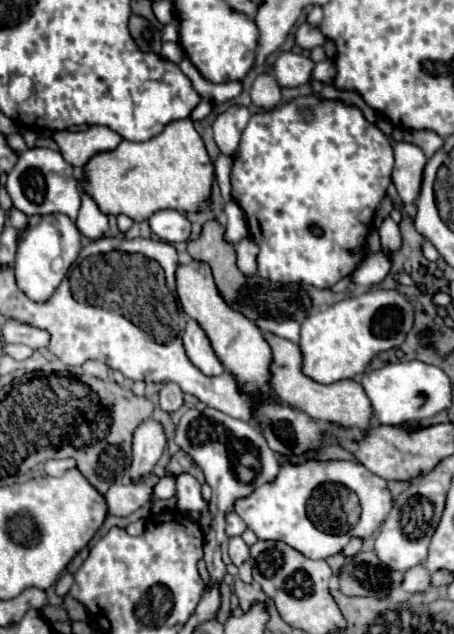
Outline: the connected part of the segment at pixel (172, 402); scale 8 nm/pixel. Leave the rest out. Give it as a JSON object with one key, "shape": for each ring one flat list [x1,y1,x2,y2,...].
{"shape":[[167,382,163,384,161,392,159,392,159,402,161,402,161,410,165,412,175,412,183,406,183,392,177,384]]}

